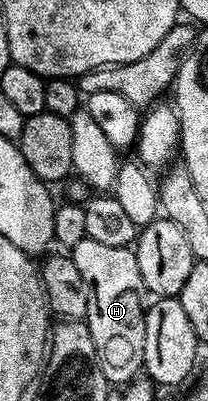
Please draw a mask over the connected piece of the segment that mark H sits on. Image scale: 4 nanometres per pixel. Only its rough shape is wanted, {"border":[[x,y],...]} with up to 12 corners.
{"border":[[131,246],[70,247],[108,384],[143,370],[148,297]]}

